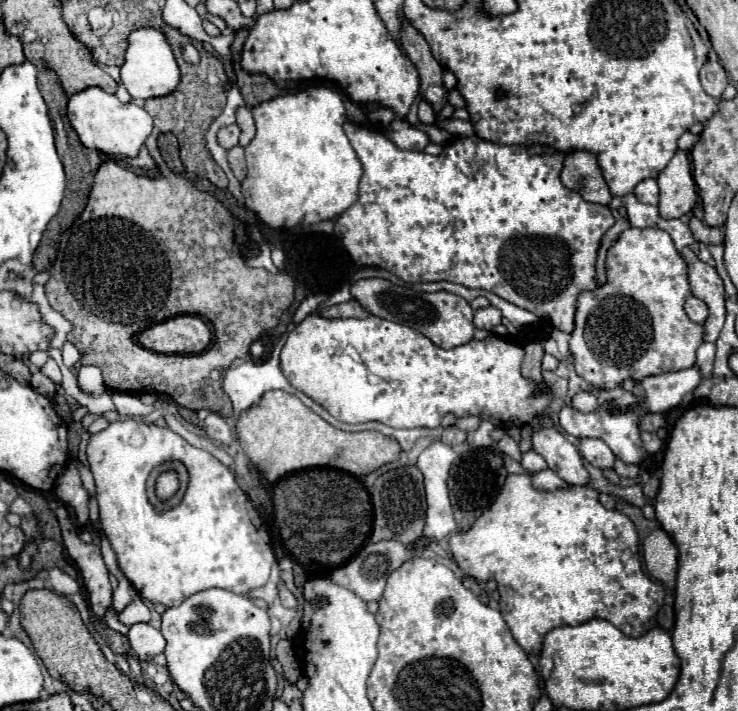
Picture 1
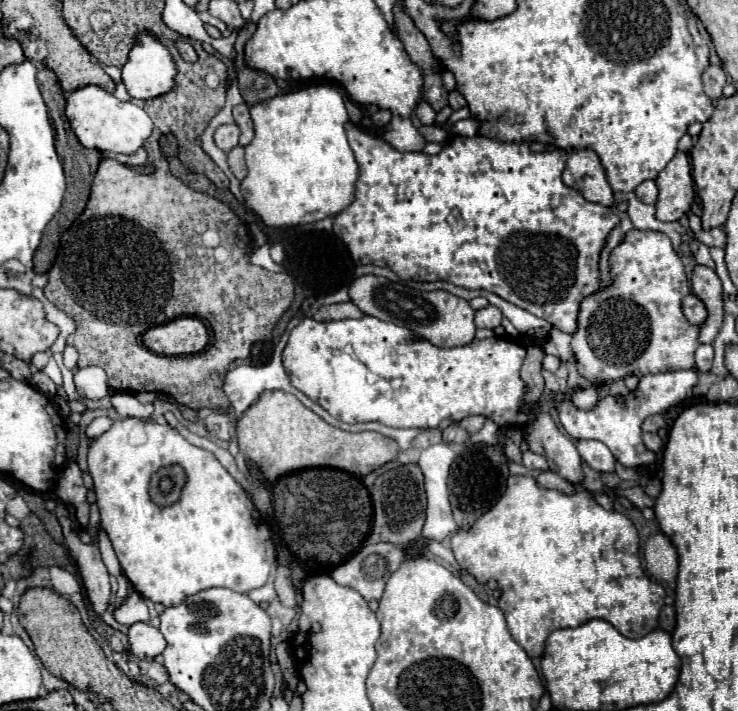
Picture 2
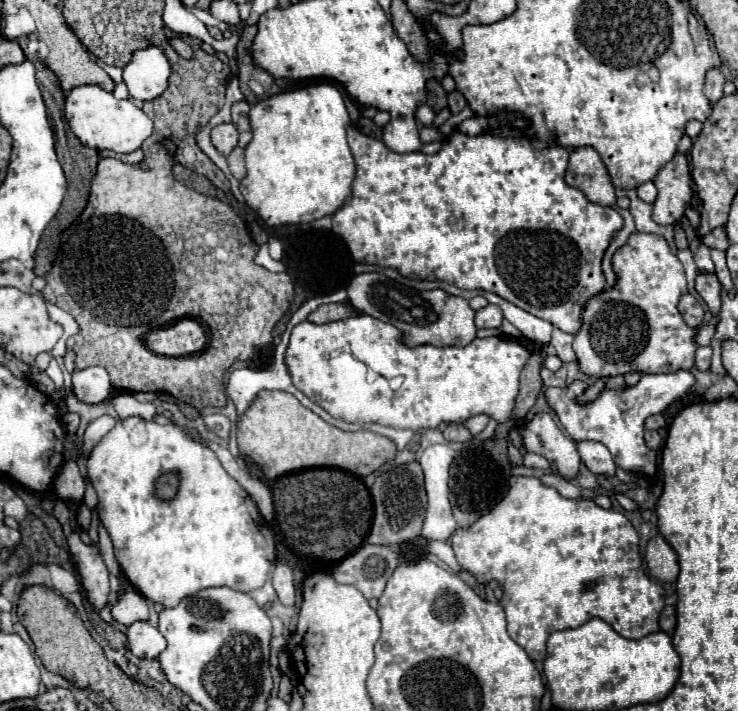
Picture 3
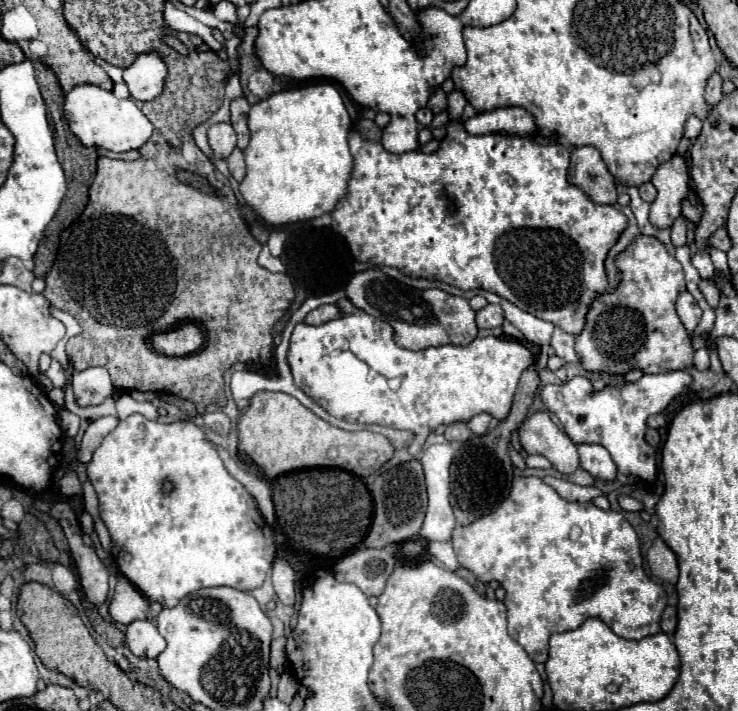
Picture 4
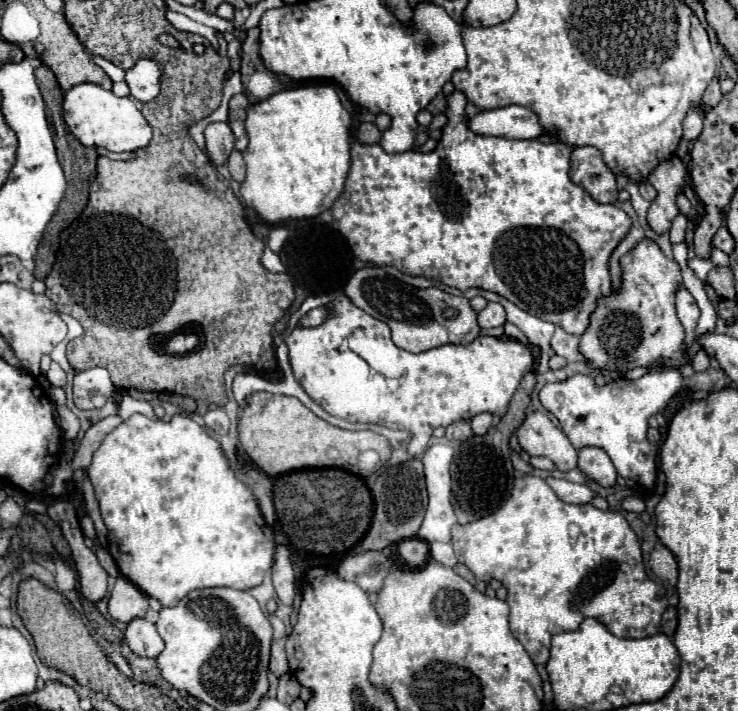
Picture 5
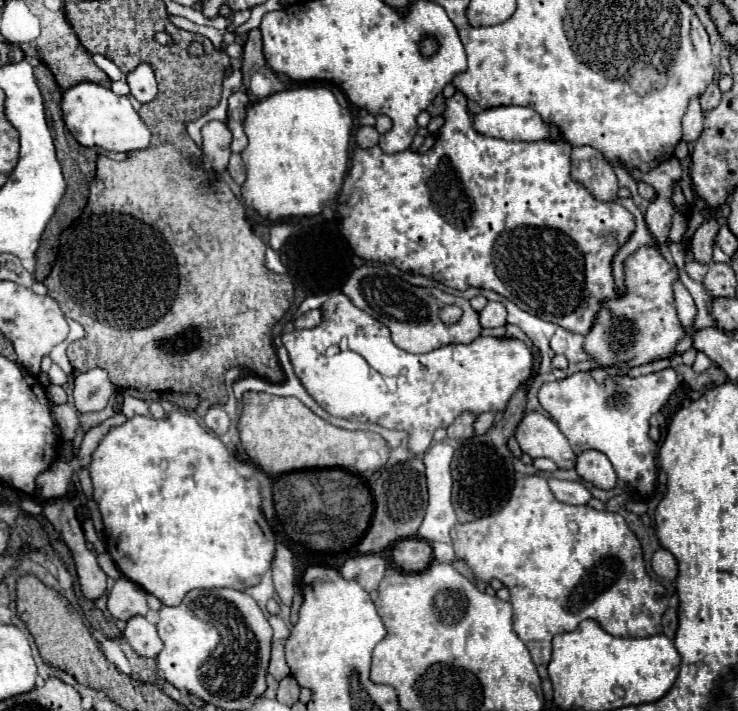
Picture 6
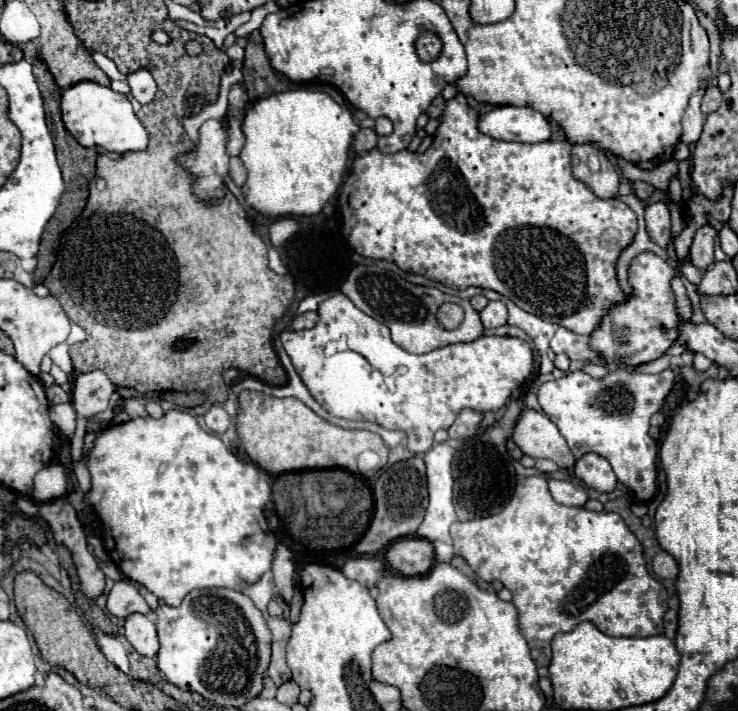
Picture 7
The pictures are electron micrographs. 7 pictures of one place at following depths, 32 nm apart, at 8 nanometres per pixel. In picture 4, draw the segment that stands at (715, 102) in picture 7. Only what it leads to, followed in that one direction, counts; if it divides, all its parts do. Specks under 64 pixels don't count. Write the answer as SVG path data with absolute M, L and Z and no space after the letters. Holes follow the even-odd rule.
M712 74L710 80L708 80L708 86L706 86L706 92L704 92L704 98L710 106L716 106L722 98L722 78L720 74Z

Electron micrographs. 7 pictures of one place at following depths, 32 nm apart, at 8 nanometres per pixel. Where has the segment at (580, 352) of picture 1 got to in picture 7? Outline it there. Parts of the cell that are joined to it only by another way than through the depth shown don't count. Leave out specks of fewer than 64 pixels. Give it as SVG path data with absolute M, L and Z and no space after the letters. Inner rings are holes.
M640 254L630 266L630 284L634 294L620 306L616 306L608 316L604 316L602 326L590 336L590 346L598 350L608 362L618 362L626 366L638 366L660 358L676 338L676 298L670 288L670 280L676 270L668 266L656 254Z

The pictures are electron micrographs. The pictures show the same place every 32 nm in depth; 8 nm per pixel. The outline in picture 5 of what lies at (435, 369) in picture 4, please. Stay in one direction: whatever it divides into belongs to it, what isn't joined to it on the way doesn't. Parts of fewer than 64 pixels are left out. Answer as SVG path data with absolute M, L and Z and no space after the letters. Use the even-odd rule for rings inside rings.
M344 294L332 298L326 308L330 310L328 318L316 328L294 328L286 338L290 364L300 386L320 404L328 414L336 418L344 418L350 422L374 422L394 430L406 430L412 434L408 444L408 452L412 456L422 456L432 432L438 426L448 426L458 418L476 416L482 412L506 414L508 402L518 388L524 374L532 370L534 358L526 344L508 338L492 338L478 336L474 342L462 344L446 344L440 348L432 348L422 354L412 354L400 350L392 338L388 324L372 318L364 310L356 307Z

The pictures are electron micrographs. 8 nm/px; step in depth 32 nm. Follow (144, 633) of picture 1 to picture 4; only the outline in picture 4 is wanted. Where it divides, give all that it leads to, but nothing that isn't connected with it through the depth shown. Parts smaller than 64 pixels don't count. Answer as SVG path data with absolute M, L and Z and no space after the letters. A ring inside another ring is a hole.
M134 620L126 630L126 646L134 656L156 658L166 648L166 642L152 622Z

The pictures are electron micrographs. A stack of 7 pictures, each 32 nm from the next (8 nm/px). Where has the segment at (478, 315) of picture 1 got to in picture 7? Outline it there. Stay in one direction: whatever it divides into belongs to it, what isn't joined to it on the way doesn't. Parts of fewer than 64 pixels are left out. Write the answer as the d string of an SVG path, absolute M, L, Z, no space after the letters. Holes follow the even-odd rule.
M488 302L488 306L480 312L484 328L498 328L508 322L508 308L504 302Z

